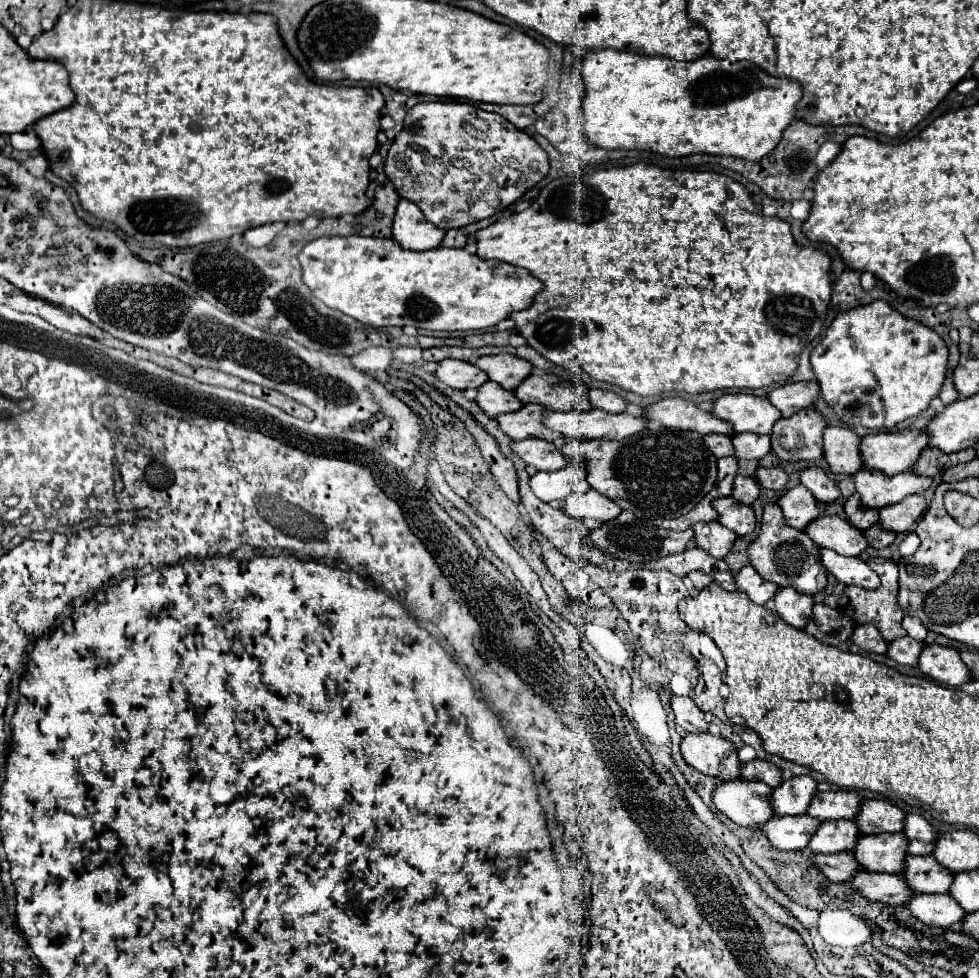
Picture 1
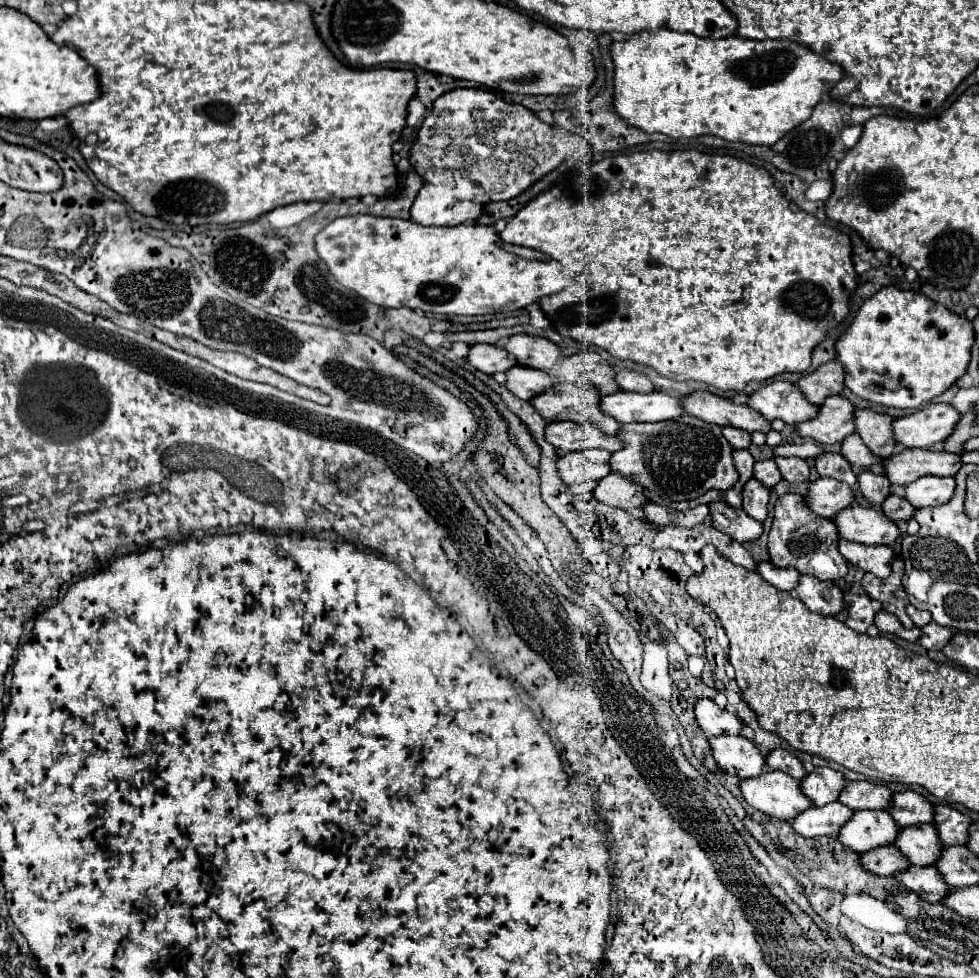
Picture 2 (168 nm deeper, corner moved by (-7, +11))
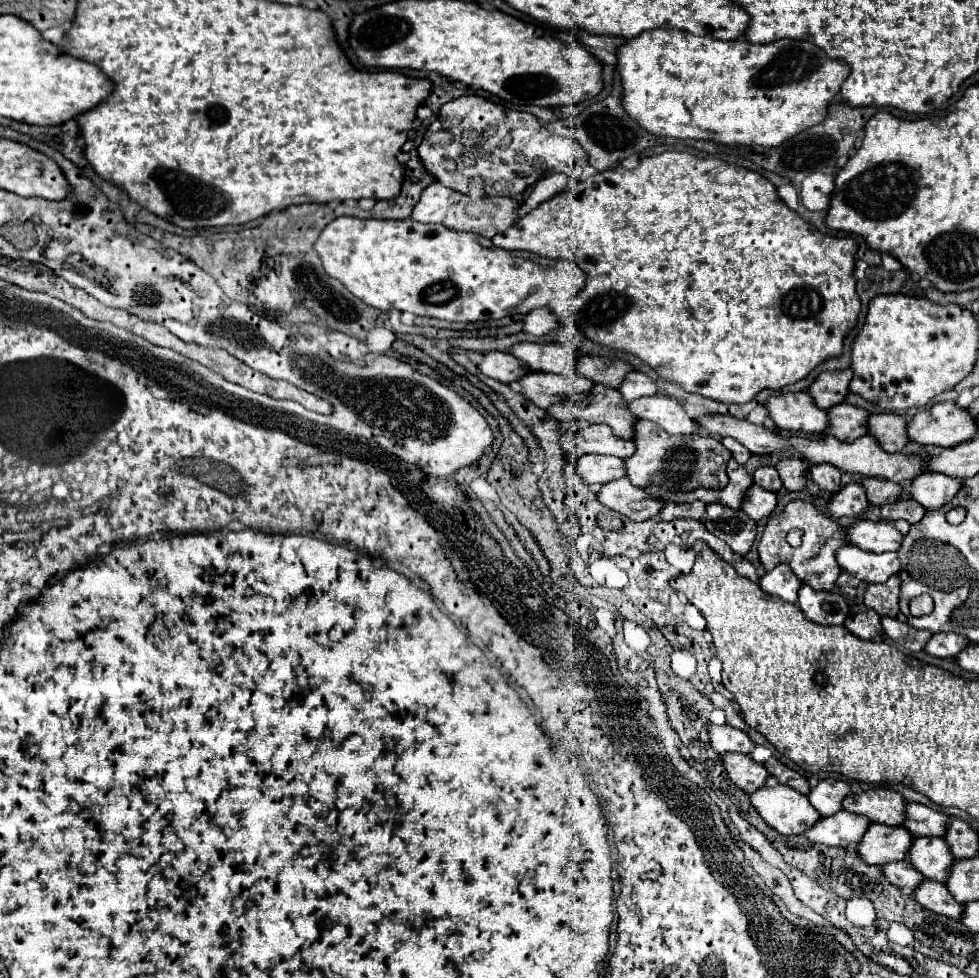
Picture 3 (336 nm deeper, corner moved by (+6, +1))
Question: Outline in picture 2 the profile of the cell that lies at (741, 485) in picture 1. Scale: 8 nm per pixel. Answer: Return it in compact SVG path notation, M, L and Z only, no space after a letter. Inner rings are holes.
M764 460L754 464L754 478L764 482L764 486L772 488L782 480L782 474L778 472L778 466L774 464L774 460Z

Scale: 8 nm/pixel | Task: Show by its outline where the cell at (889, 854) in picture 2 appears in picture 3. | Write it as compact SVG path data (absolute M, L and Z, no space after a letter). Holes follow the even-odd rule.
M899 860L899 862L889 862L881 866L883 876L897 888L907 888L913 890L913 886L917 886L917 882L921 882L921 874L917 874L917 870L913 870L913 866L909 866L909 862Z

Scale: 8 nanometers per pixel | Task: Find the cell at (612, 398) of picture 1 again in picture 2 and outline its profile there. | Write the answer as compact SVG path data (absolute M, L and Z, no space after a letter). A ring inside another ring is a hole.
M634 370L618 372L616 382L620 384L622 390L630 390L630 392L652 392L656 388L644 374L634 372Z

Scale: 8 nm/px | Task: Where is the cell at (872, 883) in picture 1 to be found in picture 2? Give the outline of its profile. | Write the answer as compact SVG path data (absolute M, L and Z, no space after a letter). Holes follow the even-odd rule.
M910 866L908 870L896 874L894 878L900 880L908 890L916 892L926 902L942 902L942 896L950 892L950 886L942 880L942 876L938 876L938 872L934 872L932 866Z

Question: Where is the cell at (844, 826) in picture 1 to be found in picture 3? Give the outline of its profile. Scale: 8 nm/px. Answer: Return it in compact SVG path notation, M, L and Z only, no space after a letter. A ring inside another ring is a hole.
M871 824L857 844L857 854L867 864L903 860L905 850L909 850L909 842L913 842L913 836L903 826Z

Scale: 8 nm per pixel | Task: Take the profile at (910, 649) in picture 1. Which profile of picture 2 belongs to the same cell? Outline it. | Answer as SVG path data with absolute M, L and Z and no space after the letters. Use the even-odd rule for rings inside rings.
M930 622L922 628L922 636L918 642L928 650L942 650L950 642L950 636L954 636L950 628L942 628L940 624Z

